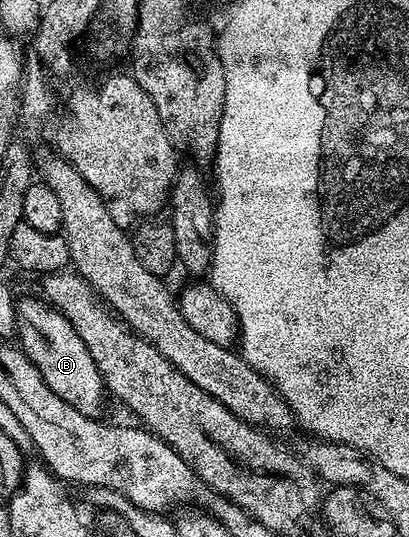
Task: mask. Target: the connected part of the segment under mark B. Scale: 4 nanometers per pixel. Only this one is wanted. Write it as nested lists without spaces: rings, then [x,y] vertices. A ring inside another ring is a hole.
[[[21,296],[17,300],[16,333],[20,337],[19,348],[36,364],[46,379],[46,385],[54,391],[54,395],[58,395],[58,399],[70,403],[70,407],[74,407],[74,411],[82,411],[82,415],[99,418],[104,409],[100,400],[106,397],[106,390],[96,361],[71,323],[47,301],[36,297]]]

